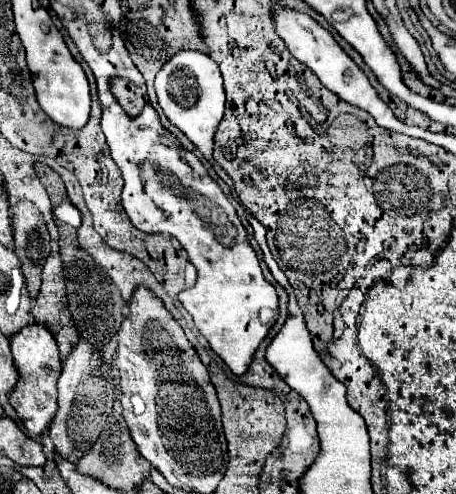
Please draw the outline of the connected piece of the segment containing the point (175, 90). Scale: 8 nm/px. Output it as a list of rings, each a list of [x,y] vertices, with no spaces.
[[[177,51],[169,61],[165,61],[165,67],[161,67],[161,71],[155,77],[155,93],[157,93],[157,101],[163,109],[163,113],[169,117],[169,121],[179,127],[195,145],[197,149],[205,155],[205,159],[215,167],[217,175],[229,185],[233,187],[231,177],[227,177],[227,173],[215,163],[211,151],[213,151],[213,135],[215,129],[219,125],[219,121],[223,119],[223,111],[225,111],[225,91],[223,91],[223,79],[221,79],[221,71],[215,65],[215,61],[199,51]]]

